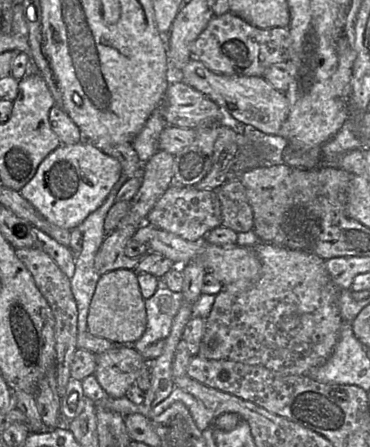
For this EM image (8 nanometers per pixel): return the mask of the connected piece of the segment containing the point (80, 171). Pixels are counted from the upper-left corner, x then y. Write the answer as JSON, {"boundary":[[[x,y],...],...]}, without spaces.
{"boundary":[[[90,142],[61,144],[43,159],[33,178],[19,193],[49,222],[72,230],[104,202],[120,177],[120,162]]]}

